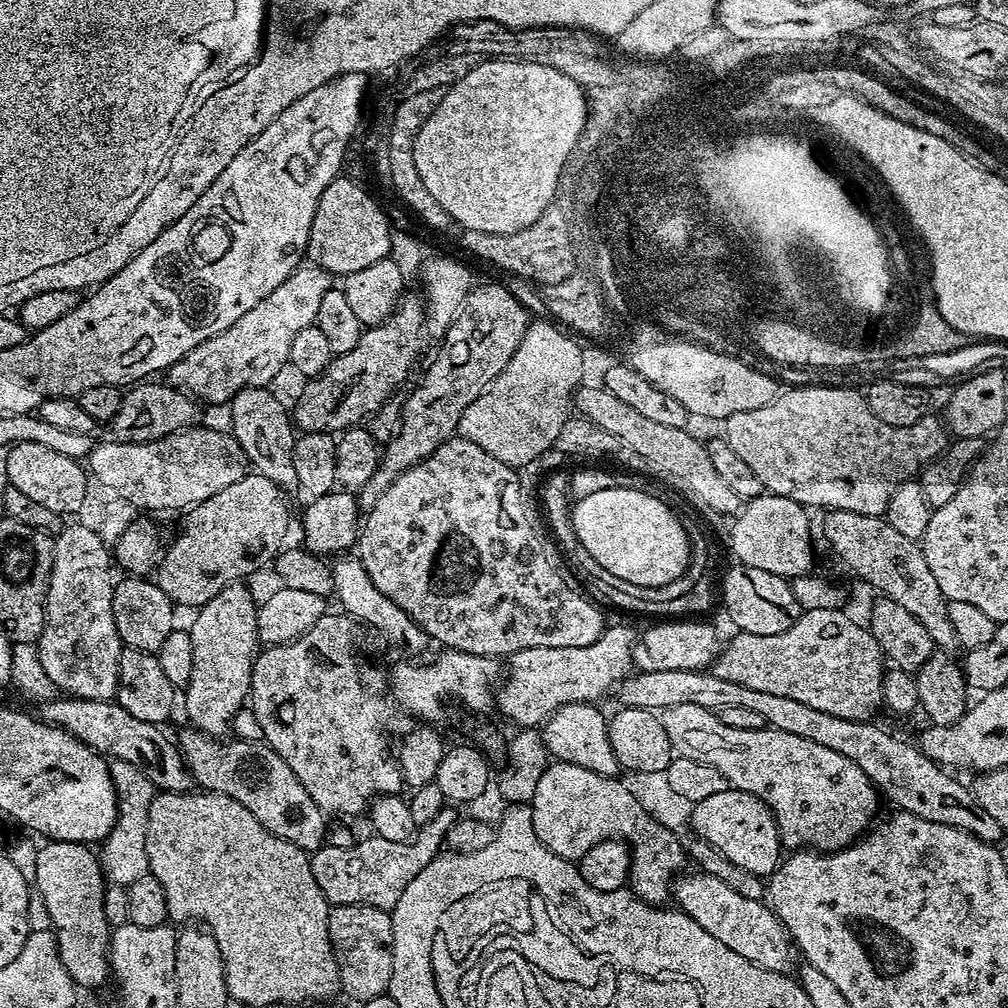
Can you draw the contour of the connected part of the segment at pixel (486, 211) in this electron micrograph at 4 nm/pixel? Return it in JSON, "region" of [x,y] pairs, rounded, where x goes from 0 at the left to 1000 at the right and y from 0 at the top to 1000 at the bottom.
{"region":[[[480,58],[469,63],[472,64],[448,88],[445,86],[441,90],[438,101],[435,102],[434,108],[419,123],[410,139],[411,160],[415,174],[428,193],[443,212],[448,214],[453,223],[457,222],[455,224],[457,227],[478,228],[482,232],[510,232],[514,228],[522,228],[528,221],[533,220],[554,190],[556,175],[561,170],[566,140],[571,139],[573,127],[581,120],[579,109],[583,106],[584,96],[569,76],[564,75],[561,68],[551,63],[535,63],[521,58]]]}

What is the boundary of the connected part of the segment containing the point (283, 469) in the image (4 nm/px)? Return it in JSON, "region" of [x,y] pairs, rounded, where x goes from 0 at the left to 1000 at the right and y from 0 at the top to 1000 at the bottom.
{"region":[[[241,385],[227,398],[227,426],[230,433],[240,442],[247,461],[264,474],[268,474],[283,488],[296,486],[295,471],[292,465],[292,442],[294,429],[286,406],[274,395],[266,385]]]}

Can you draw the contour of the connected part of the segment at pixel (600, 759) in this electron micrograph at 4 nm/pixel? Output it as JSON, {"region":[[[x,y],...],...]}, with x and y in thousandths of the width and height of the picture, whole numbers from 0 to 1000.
{"region":[[[590,697],[559,698],[544,709],[538,718],[538,731],[543,749],[553,755],[581,760],[594,770],[611,770],[616,765],[613,752],[605,740],[603,714],[591,703]]]}

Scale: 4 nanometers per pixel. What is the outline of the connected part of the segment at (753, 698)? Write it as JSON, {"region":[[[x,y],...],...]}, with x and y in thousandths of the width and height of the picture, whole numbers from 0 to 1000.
{"region":[[[705,665],[632,666],[611,680],[609,690],[620,702],[658,704],[685,698],[707,704],[720,700],[749,704],[761,721],[792,728],[792,732],[812,736],[812,740],[823,740],[823,744],[831,744],[831,748],[843,752],[843,756],[859,768],[870,787],[889,798],[885,800],[892,805],[919,812],[919,815],[935,815],[937,819],[958,823],[980,837],[988,837],[993,832],[990,815],[970,800],[959,777],[947,774],[943,765],[927,757],[908,737],[900,738],[895,731],[872,722],[869,716],[827,712],[827,708],[815,708],[815,704],[808,704],[808,700],[800,700],[788,692],[772,692],[772,688],[760,688],[760,685],[744,685],[744,681],[732,681],[732,677],[720,677],[720,673],[712,673]]]}

